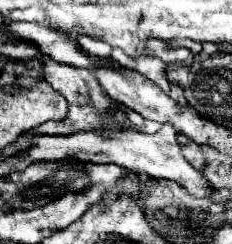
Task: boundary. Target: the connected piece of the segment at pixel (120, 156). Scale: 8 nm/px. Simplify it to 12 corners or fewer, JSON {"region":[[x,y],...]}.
{"region":[[171,123],[155,135],[41,135],[29,161],[75,157],[175,181],[191,197],[215,189],[185,161]]}

